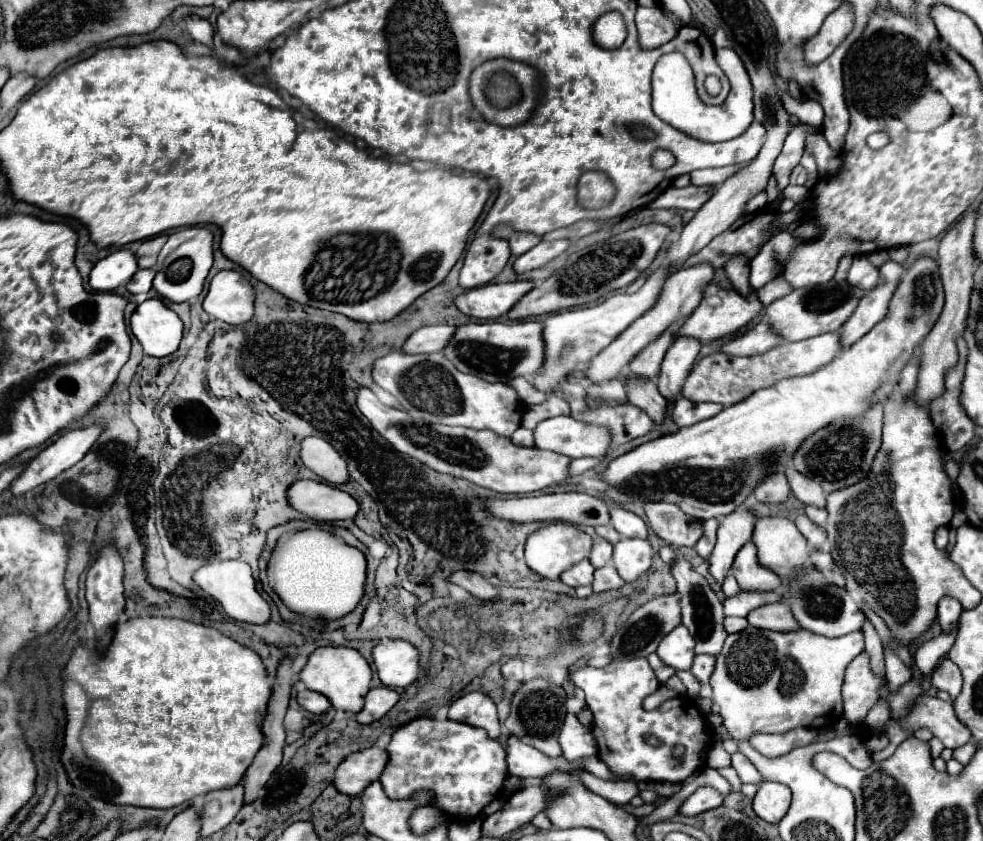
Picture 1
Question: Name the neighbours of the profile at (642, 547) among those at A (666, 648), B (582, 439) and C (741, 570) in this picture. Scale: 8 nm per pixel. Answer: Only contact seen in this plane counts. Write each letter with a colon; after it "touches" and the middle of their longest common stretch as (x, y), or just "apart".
A: apart
B: apart
C: apart

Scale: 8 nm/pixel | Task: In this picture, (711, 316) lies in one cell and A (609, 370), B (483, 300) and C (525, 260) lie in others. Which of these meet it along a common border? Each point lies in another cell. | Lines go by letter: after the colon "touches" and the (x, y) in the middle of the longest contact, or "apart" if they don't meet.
A: touches (692, 311)
B: apart
C: apart

